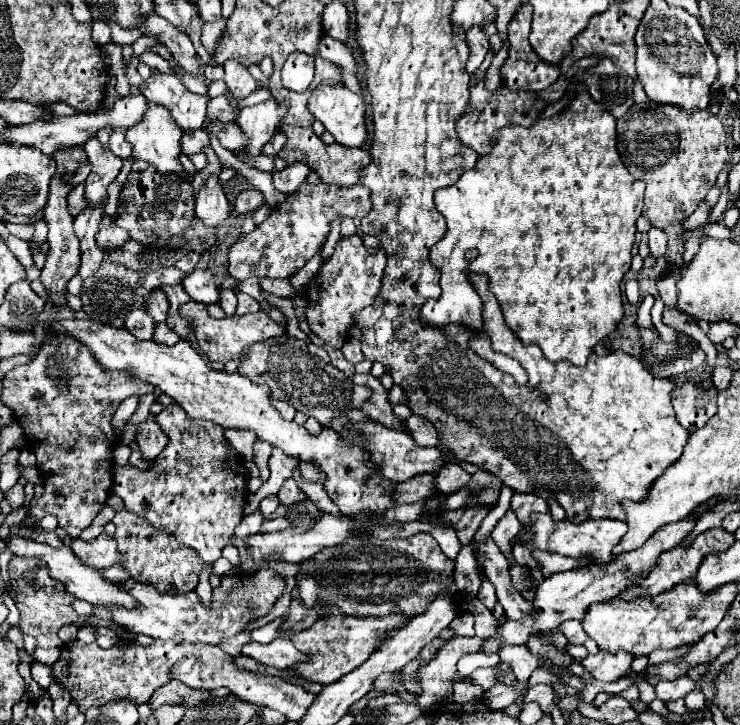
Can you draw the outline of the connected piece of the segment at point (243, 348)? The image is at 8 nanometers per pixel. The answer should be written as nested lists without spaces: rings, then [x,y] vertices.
[[[258,311],[254,315],[242,315],[242,317],[232,315],[232,317],[224,317],[224,319],[212,319],[212,315],[208,315],[208,317],[200,317],[200,323],[194,327],[194,333],[196,333],[196,341],[198,341],[200,349],[208,355],[210,361],[226,363],[226,361],[244,357],[248,347],[252,347],[254,343],[282,335],[284,325],[274,323],[264,311]]]

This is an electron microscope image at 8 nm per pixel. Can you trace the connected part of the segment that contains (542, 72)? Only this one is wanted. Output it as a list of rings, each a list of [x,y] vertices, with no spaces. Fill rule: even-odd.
[[[522,5],[516,19],[520,17],[522,21],[510,21],[508,25],[508,41],[510,41],[510,49],[508,49],[508,57],[504,61],[504,65],[500,67],[500,75],[502,75],[502,83],[504,87],[508,87],[510,91],[542,91],[546,89],[548,85],[552,85],[558,75],[560,75],[560,67],[558,65],[552,65],[552,63],[546,63],[544,59],[540,59],[532,45],[528,43],[528,35],[530,35],[530,5]]]

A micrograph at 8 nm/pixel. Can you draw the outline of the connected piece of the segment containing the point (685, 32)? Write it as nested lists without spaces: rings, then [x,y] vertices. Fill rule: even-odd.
[[[670,9],[672,13],[672,29],[666,37],[654,37],[650,27],[638,31],[636,37],[636,71],[638,79],[644,85],[644,91],[654,103],[676,105],[682,111],[698,111],[706,109],[708,93],[712,81],[716,81],[716,57],[712,55],[704,31],[694,15],[684,9]]]

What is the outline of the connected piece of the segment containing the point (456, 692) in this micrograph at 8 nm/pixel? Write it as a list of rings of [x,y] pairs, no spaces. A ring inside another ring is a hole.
[[[457,682],[453,685],[452,699],[456,703],[466,703],[466,701],[478,701],[482,699],[484,689],[478,685],[466,685],[466,683]]]

